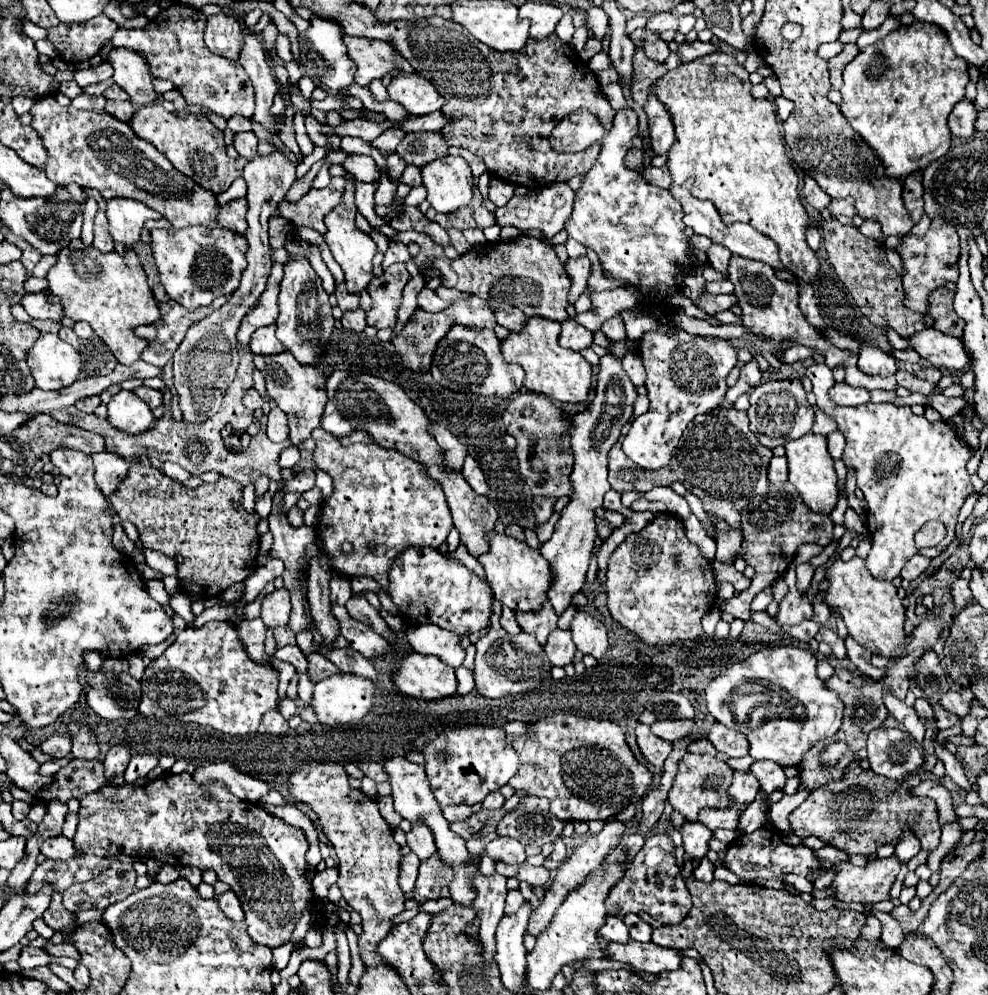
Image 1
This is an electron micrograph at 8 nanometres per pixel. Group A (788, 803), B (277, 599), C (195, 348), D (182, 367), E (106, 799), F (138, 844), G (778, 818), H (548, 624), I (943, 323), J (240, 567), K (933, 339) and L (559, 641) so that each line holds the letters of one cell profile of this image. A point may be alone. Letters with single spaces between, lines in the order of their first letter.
A G
B
C D
E F
H
I
J
K
L

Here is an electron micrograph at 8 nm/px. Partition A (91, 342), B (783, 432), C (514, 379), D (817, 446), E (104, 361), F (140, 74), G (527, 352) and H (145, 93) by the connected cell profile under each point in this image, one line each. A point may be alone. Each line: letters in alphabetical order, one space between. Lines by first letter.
A E
B
C
D
F H
G

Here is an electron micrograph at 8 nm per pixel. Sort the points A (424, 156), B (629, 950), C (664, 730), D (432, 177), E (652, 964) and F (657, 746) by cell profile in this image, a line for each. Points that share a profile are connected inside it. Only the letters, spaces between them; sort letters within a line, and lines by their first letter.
A
B E
C
D
F

